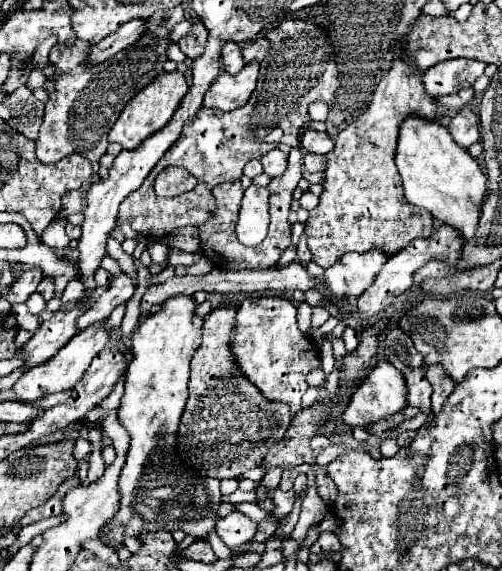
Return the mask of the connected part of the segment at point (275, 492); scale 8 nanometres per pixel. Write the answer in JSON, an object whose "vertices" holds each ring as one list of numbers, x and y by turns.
{"vertices":[[276,487,276,489,268,489,268,491,266,491,266,497,276,503,276,511,272,513,274,517,284,517,284,515,288,515,288,513,292,511,294,501,296,501,294,489,290,489,290,491,282,491,282,489,278,489,278,487]]}

